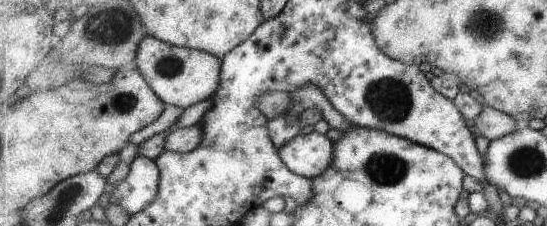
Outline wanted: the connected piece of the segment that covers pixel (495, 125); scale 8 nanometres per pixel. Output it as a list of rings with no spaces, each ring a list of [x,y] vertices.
[[[486,105],[482,115],[476,119],[476,126],[479,136],[492,141],[514,133],[522,125],[514,116]]]

